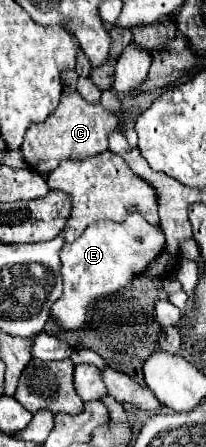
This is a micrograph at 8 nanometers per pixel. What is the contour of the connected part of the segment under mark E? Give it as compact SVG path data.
M133 212L125 222L99 222L91 224L83 236L75 242L67 242L61 250L61 276L63 276L63 296L51 308L51 316L65 328L77 330L85 324L85 314L91 302L115 294L125 288L133 276L141 274L145 266L155 260L155 256L165 248L165 236L159 226L151 226Z

